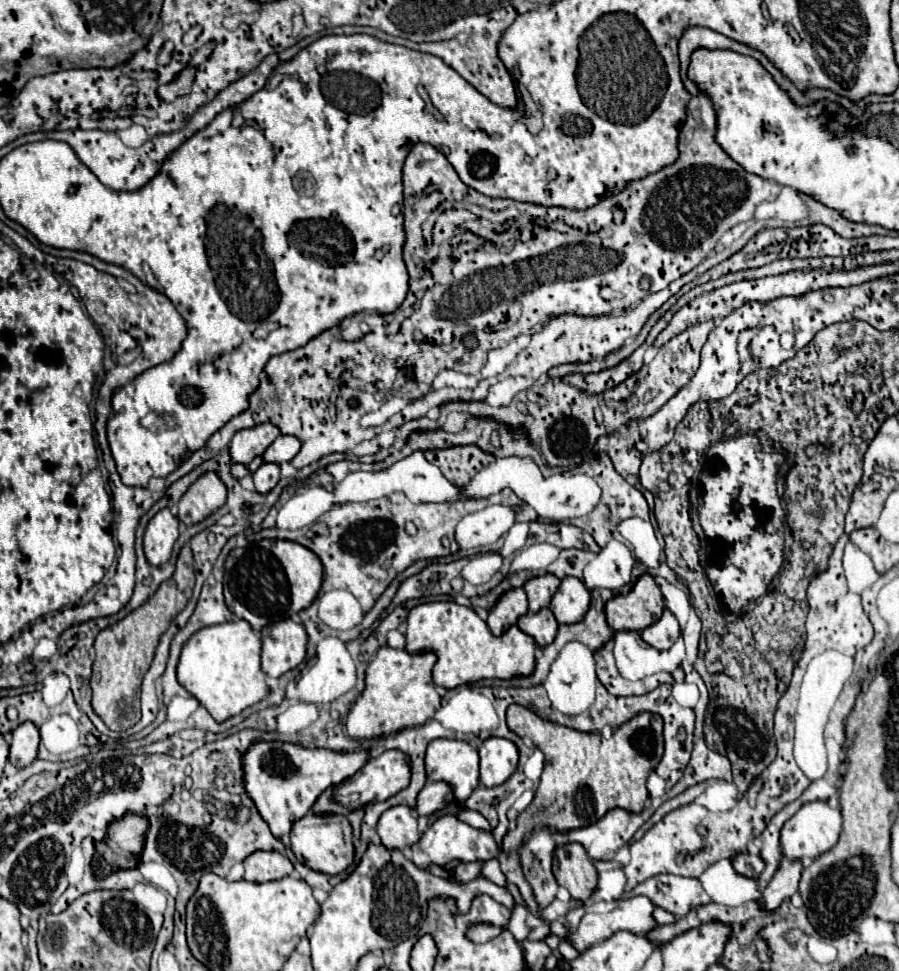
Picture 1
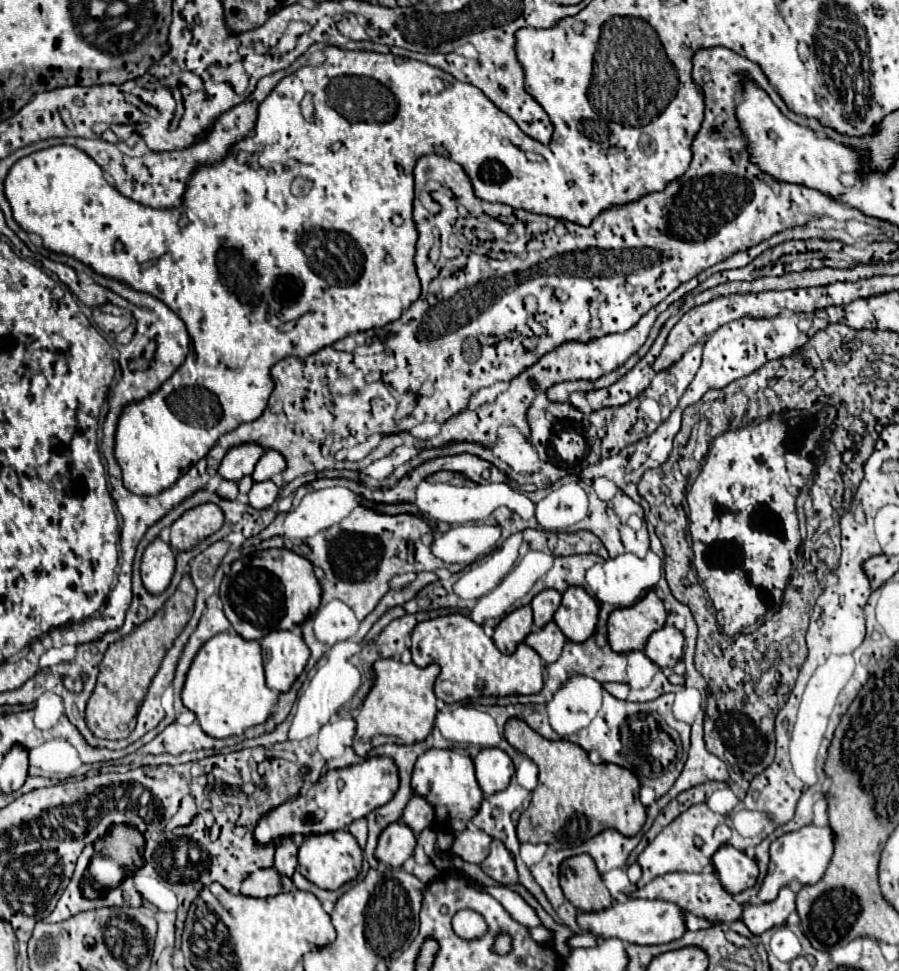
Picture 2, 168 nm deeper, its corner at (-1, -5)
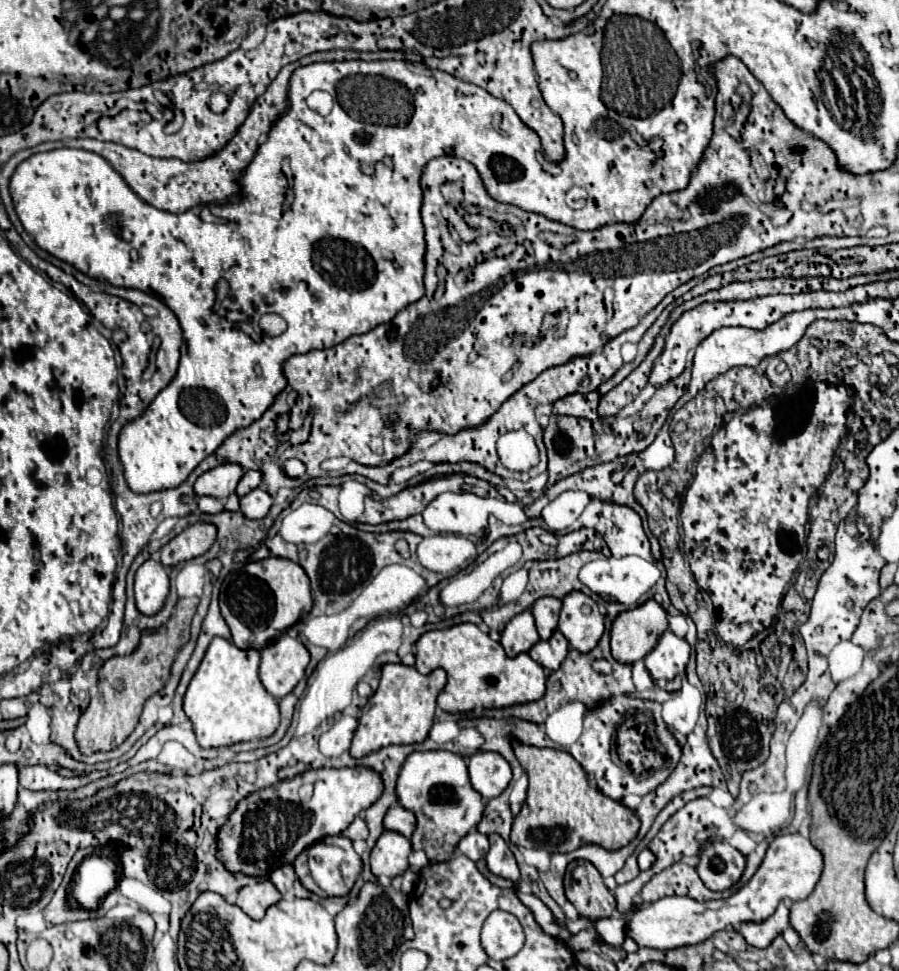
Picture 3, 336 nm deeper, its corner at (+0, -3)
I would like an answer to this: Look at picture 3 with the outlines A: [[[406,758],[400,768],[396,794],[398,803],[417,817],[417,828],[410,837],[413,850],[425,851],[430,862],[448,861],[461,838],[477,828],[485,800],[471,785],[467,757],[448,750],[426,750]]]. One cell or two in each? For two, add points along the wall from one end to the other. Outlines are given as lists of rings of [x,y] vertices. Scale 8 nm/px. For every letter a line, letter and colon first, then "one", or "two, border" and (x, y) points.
A: one

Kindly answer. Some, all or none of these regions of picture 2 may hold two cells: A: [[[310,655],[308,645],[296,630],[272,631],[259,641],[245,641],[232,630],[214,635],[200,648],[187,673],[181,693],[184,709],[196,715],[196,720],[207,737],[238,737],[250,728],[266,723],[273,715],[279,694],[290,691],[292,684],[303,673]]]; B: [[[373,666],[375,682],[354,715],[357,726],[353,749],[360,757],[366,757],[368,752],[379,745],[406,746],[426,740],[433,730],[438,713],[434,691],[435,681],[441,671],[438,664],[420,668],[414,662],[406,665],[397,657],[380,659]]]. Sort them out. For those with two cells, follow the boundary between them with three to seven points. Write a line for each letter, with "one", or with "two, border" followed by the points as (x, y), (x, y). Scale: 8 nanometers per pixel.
A: two, border (259, 641), (264, 682), (278, 694)
B: one

